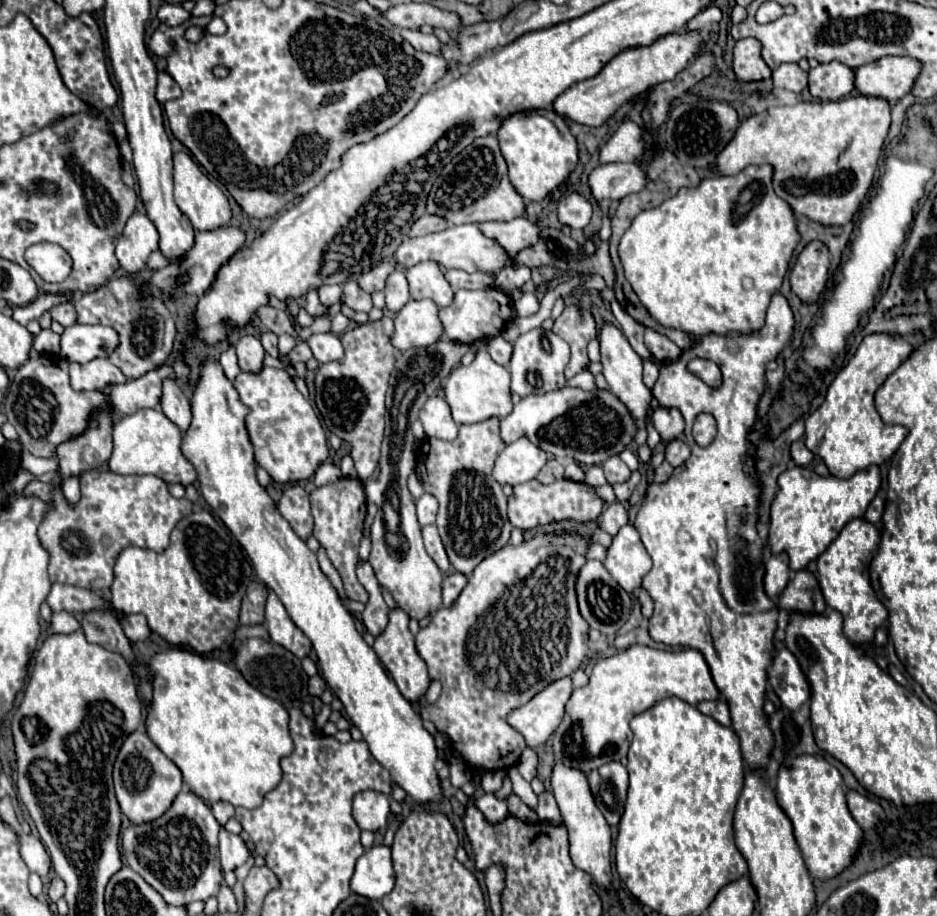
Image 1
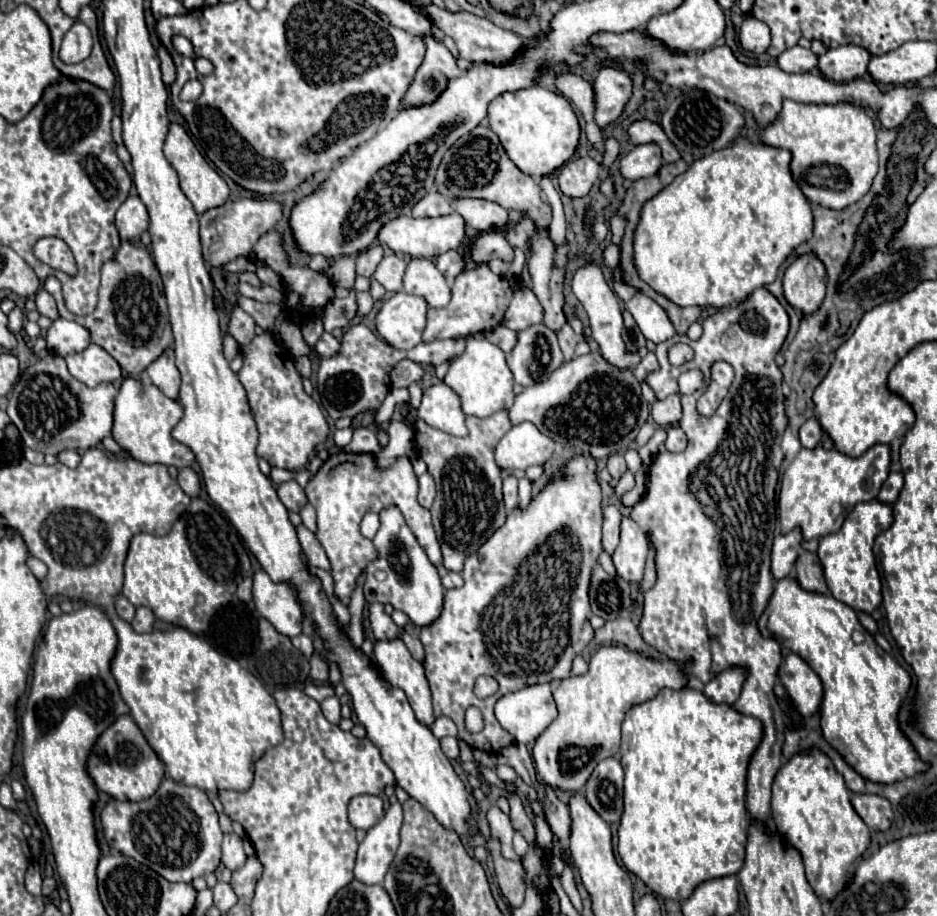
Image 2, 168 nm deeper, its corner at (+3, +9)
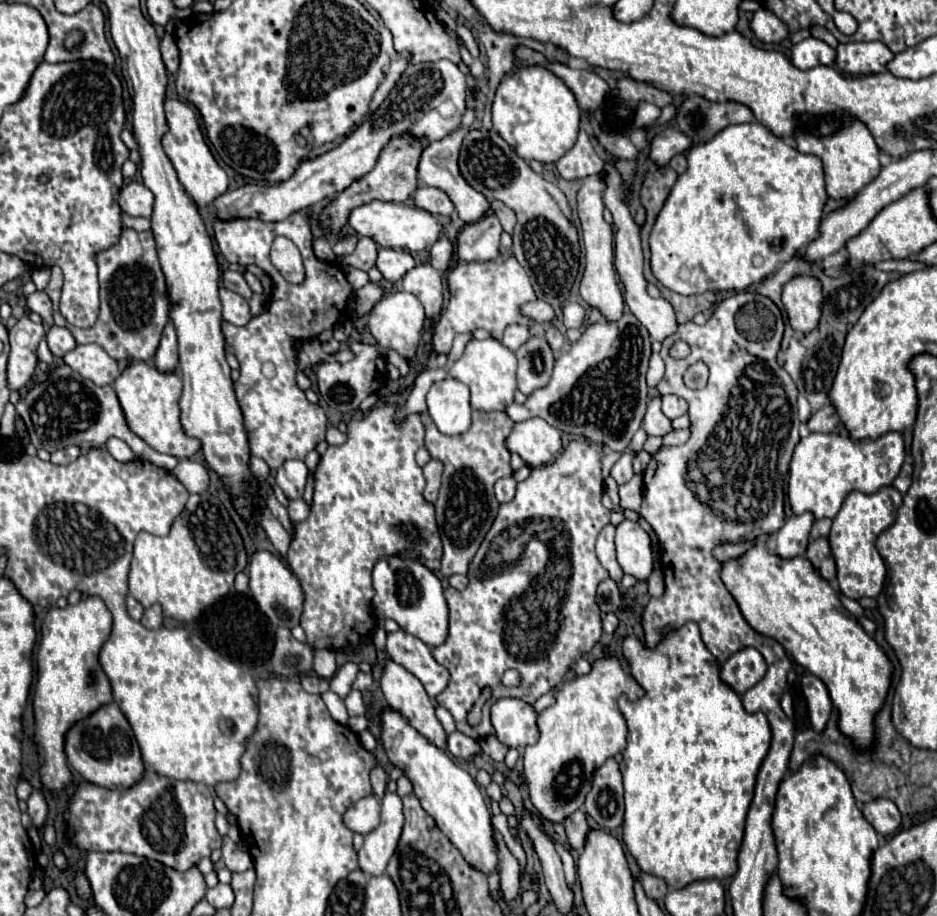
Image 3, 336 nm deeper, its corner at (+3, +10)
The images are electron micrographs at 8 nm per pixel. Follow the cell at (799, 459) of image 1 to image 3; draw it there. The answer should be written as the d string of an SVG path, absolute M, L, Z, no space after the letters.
M826 405L820 411L816 411L806 425L808 425L810 433L830 433L830 431L834 431L834 427L838 423L840 423L840 419L836 415L836 409L832 405Z

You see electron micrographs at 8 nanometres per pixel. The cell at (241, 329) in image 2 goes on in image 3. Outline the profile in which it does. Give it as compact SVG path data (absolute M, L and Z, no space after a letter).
M220 289L220 301L222 301L222 317L224 321L232 323L232 325L238 325L238 327L244 327L252 315L250 315L250 307L248 303L236 295L234 291L228 291L228 289Z

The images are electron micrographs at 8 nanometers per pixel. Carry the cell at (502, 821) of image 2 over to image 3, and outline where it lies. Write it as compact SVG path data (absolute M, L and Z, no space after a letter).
M494 829L494 833L496 833L494 835L494 843L497 845L500 886L503 895L508 900L520 898L519 862L507 848L502 833L498 829Z

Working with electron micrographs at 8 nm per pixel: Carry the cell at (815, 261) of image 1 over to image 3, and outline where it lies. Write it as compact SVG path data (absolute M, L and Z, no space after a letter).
M812 275L792 277L782 291L782 303L786 307L790 325L804 333L818 327L822 313L822 285Z

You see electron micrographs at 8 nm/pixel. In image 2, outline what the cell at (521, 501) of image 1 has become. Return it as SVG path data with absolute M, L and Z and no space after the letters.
M508 476L504 480L504 504L506 504L506 510L512 512L516 506L518 506L518 480L514 476Z

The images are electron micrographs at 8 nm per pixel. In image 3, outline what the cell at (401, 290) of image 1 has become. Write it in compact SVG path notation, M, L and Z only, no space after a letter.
M380 249L378 251L378 261L376 261L378 271L384 275L386 281L398 283L406 271L414 267L414 259L408 251L392 251L392 249Z

